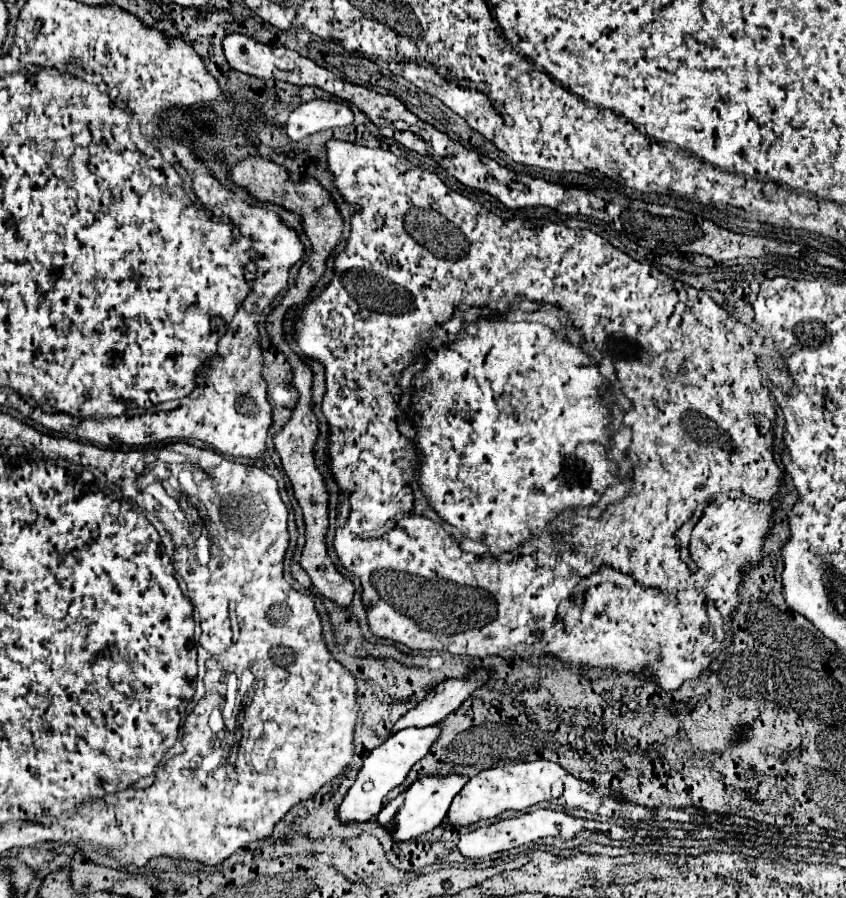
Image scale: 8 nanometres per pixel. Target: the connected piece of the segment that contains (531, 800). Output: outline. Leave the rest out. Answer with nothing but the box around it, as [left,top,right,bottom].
[446,760,668,826]

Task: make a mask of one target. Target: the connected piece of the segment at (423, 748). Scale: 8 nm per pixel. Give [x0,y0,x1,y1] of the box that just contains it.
[336,726,440,824]

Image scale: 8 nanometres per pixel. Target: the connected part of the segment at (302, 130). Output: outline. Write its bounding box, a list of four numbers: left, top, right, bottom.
[286,100,354,142]

